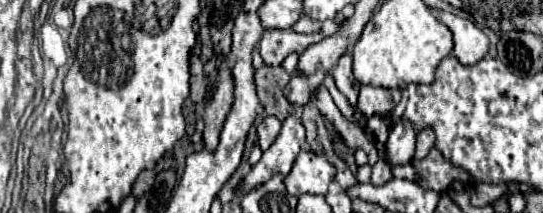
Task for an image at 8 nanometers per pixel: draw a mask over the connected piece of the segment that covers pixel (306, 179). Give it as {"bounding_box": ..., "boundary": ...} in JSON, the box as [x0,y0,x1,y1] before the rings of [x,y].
{"bounding_box":[286,151,336,195],"boundary":[[[300,151],[292,171],[286,177],[286,189],[290,195],[326,195],[330,183],[334,181],[336,167],[314,151]]]}

